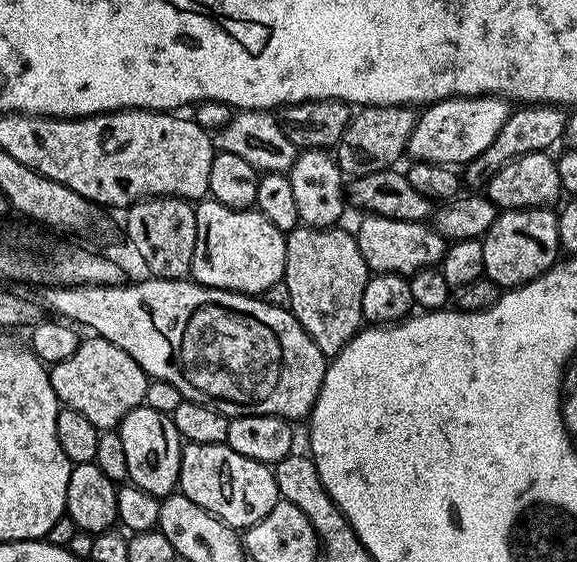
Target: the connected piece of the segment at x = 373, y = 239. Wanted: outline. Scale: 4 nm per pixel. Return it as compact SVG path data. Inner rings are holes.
M375 215L361 216L360 226L354 229L358 251L366 259L372 273L397 273L409 278L413 273L439 266L449 242L428 221L403 221Z

